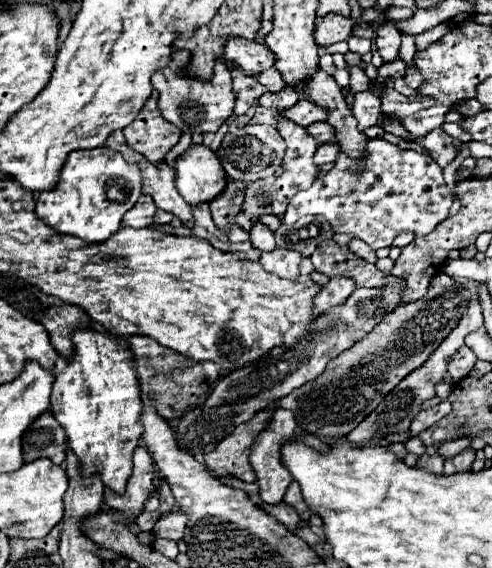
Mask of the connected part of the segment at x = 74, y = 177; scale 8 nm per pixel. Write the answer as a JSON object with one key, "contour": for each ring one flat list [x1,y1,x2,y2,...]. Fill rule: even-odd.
{"contour":[[107,146,93,148,93,150,73,150,61,170,57,188,49,192,41,192,37,200,37,214,41,220,45,220,49,226,59,230,61,234,71,234,87,242,103,242,119,230,123,214,131,210,131,206,135,206,141,194,143,194,141,192,141,170,137,162,127,162,117,150,111,150],[111,190,117,190,121,196,111,198,109,196]]}

